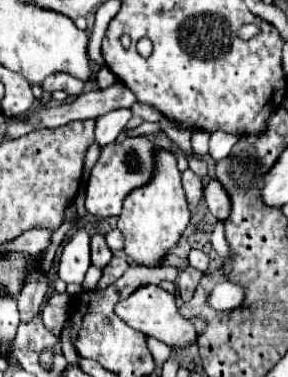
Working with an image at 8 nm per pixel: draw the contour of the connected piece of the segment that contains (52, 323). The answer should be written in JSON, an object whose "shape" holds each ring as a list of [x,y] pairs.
{"shape":[[[53,293],[47,301],[47,305],[41,311],[43,317],[43,325],[47,325],[47,329],[53,335],[59,335],[63,329],[63,323],[69,317],[69,301],[71,295],[69,293]]]}

